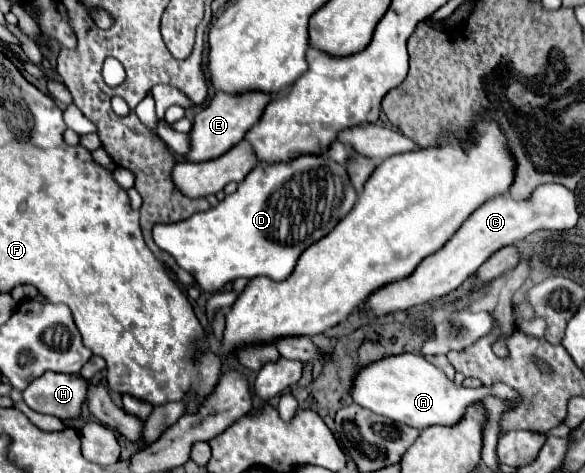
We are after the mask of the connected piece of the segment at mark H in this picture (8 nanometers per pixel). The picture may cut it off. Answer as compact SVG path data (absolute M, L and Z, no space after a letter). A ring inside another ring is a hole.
M46 372L30 383L22 392L22 397L32 410L68 422L80 416L86 402L86 390L88 380L80 374Z

